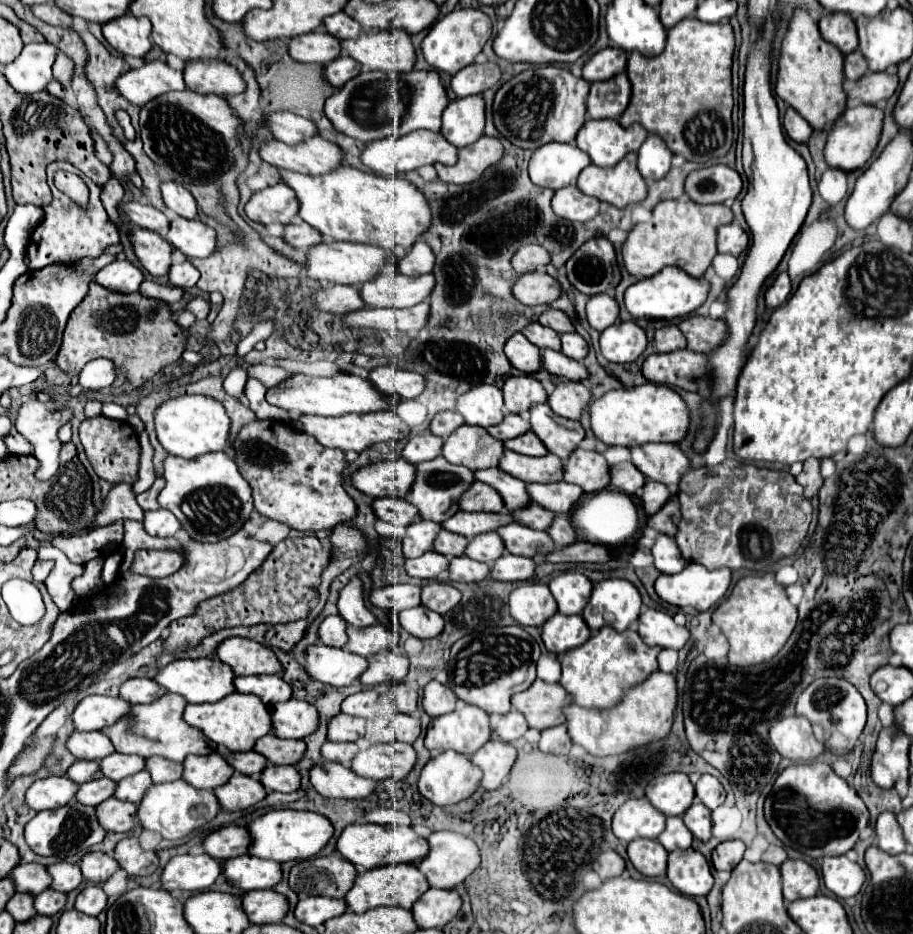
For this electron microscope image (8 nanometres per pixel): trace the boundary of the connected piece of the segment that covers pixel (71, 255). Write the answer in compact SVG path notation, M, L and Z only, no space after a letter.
M55 161L47 167L47 183L51 185L53 191L53 201L43 209L45 217L41 221L41 225L35 229L37 241L33 241L31 247L27 247L27 255L29 255L29 269L43 269L47 265L53 263L65 263L65 265L73 265L75 261L79 261L81 257L97 257L103 253L103 249L107 245L115 245L119 243L119 233L117 227L113 225L113 221L107 217L107 211L101 203L101 187L97 187L89 177L85 177L83 173L79 173L79 177L87 183L91 195L89 195L89 207L83 211L81 207L77 207L67 195L63 195L61 191L57 191L57 187L53 185L53 175L55 171L73 171L77 173L77 169L65 161Z

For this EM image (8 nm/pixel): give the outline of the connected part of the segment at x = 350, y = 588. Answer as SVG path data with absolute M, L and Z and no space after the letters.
M355 577L341 589L339 599L337 599L337 609L339 609L339 615L355 627L367 627L377 621L373 613L365 607L361 581Z

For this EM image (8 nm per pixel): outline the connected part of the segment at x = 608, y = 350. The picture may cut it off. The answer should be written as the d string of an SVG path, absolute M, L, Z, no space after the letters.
M621 321L601 333L601 355L611 363L631 363L647 347L645 331L633 321Z

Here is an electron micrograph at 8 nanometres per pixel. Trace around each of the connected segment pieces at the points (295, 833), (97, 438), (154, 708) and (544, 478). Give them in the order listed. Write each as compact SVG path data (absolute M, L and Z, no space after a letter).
M279 809L269 811L257 819L253 819L247 827L251 835L249 853L261 859L271 859L277 863L285 861L303 861L309 857L315 857L325 843L333 835L333 825L327 817L311 811L291 811L291 809Z
M103 415L85 419L79 427L79 437L85 447L87 459L93 465L95 473L109 481L109 483L133 483L137 477L137 465L139 465L139 443L137 443L137 433L125 423L125 421L115 421L107 419Z
M163 695L147 705L131 705L131 711L117 721L117 725L101 729L101 733L111 737L115 751L139 757L165 757L169 761L181 763L187 755L209 755L215 751L215 745L195 727L183 721L183 709L187 701L181 695Z
M505 449L499 461L499 469L525 483L533 483L533 481L551 483L551 481L561 481L563 463L553 453L547 453L545 457L527 457Z

